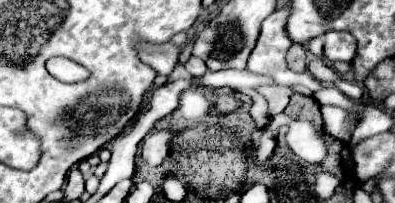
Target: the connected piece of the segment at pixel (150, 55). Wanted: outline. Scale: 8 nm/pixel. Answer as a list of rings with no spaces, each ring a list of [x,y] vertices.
[[[174,43],[140,45],[140,59],[150,65],[158,75],[170,75],[178,63],[178,47]]]

